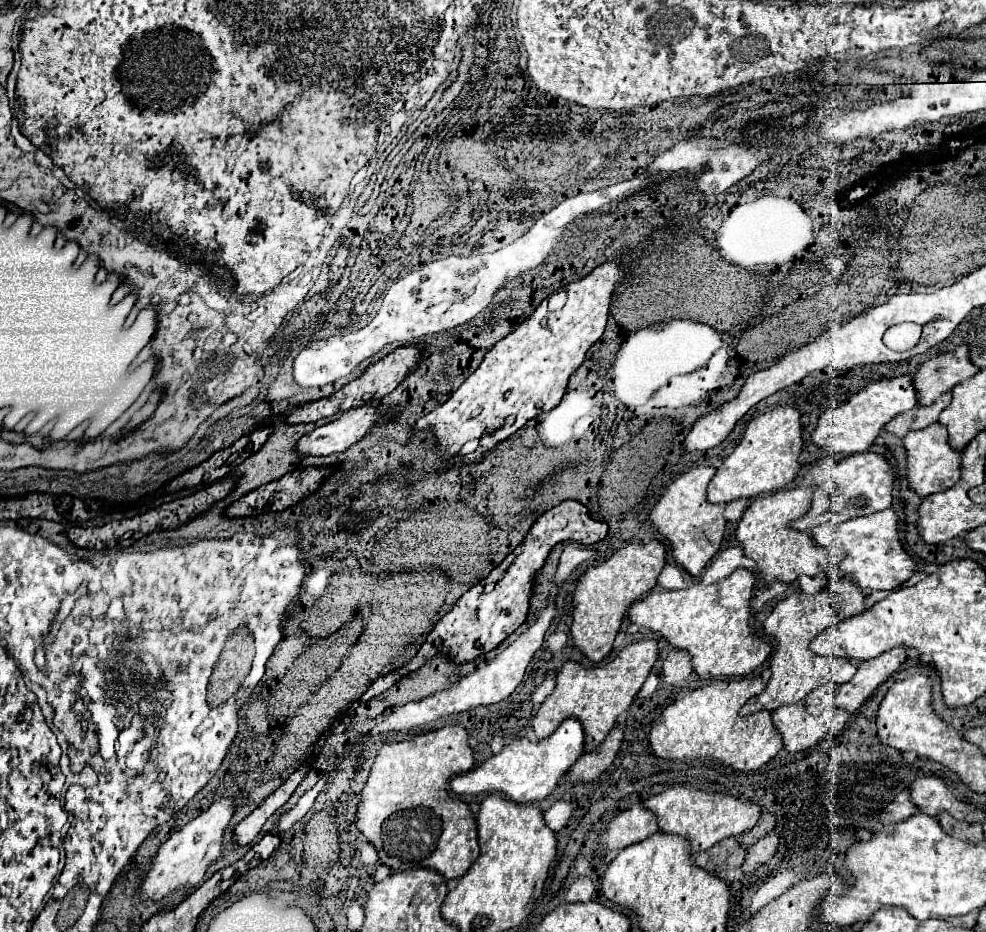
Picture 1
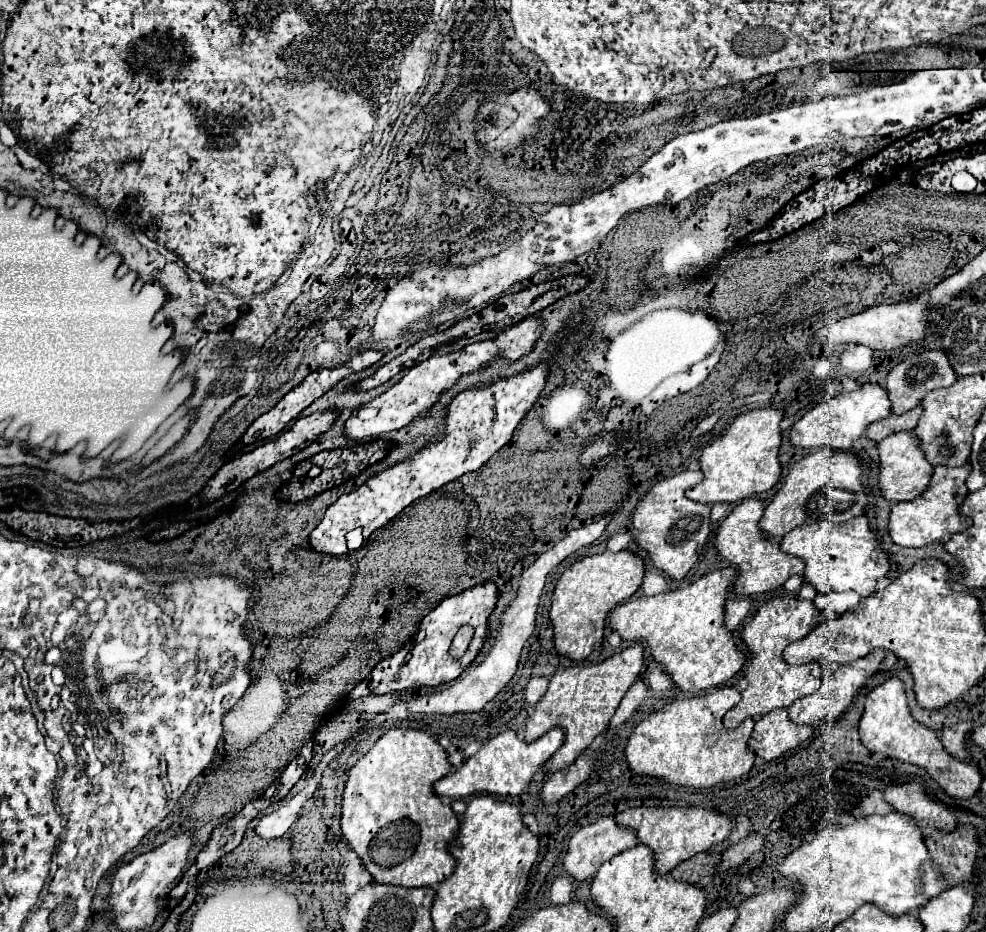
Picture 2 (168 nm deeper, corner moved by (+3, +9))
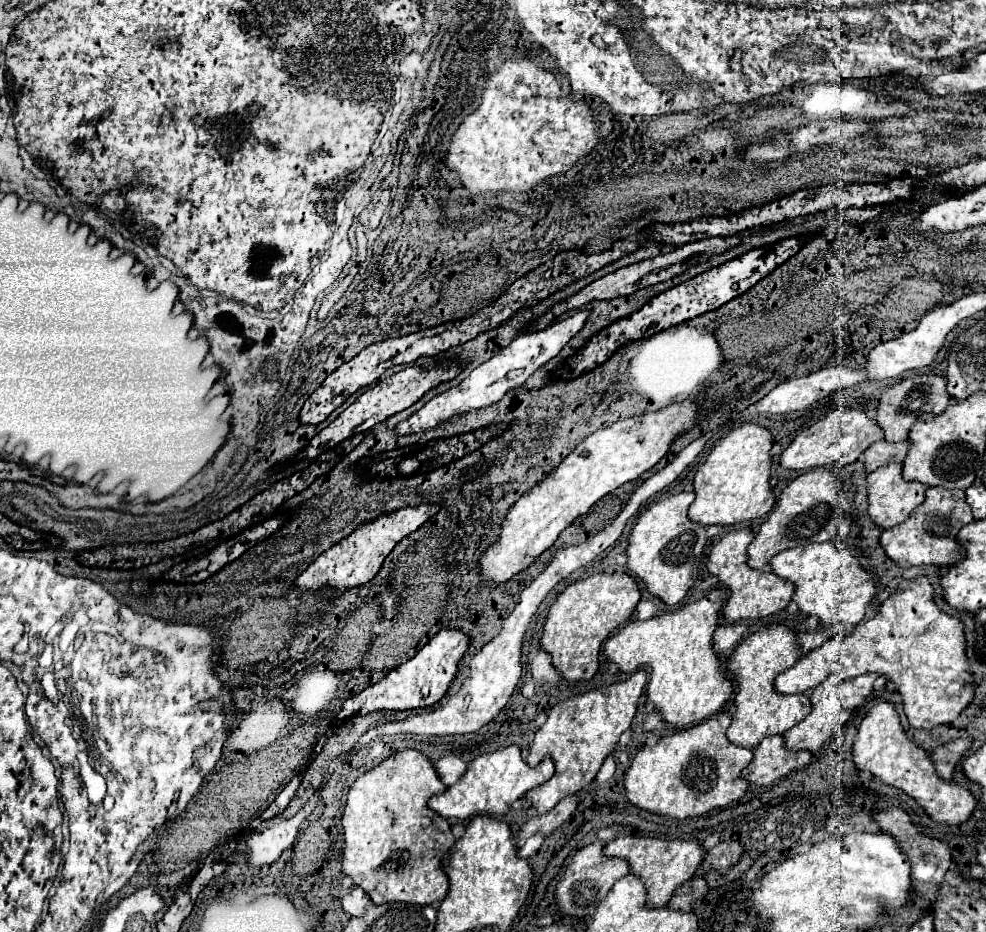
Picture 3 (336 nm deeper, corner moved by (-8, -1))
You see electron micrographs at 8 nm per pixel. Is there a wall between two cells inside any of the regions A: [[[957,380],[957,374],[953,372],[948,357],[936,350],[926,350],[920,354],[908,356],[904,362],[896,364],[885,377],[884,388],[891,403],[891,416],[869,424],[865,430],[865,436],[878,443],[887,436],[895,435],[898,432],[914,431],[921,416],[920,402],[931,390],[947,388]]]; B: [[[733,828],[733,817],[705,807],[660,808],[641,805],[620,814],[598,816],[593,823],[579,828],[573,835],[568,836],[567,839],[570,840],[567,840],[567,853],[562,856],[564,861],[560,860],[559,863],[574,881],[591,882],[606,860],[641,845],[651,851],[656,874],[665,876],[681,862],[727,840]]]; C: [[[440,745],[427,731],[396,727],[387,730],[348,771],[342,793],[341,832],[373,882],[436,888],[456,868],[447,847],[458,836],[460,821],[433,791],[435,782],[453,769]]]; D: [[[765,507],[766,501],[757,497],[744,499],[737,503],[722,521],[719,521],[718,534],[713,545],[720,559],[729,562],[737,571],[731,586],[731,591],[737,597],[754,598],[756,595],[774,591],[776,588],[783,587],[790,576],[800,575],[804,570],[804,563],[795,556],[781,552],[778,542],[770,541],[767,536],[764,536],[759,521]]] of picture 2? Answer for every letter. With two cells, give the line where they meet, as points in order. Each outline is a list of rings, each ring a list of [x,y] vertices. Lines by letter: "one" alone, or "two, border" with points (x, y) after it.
A: two, border (919, 405), (904, 413), (891, 415)
B: two, border (614, 814), (615, 823), (618, 826), (627, 827), (636, 837), (637, 844)
C: one
D: one

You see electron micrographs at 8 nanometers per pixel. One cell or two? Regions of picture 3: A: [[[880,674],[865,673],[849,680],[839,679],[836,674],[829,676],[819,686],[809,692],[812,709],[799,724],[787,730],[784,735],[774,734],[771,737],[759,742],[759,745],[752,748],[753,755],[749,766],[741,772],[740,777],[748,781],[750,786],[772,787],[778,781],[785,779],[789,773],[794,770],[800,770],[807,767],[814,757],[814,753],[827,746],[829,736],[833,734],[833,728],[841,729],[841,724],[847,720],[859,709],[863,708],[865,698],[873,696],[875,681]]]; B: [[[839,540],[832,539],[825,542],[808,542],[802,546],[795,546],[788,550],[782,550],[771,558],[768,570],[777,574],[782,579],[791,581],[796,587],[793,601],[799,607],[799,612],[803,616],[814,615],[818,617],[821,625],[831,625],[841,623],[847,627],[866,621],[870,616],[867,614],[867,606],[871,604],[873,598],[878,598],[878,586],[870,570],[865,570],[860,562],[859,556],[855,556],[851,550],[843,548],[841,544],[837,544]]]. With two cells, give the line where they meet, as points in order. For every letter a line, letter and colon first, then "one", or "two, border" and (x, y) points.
A: two, border (784, 735), (784, 745), (786, 747), (795, 750), (808, 749), (813, 753)
B: one

